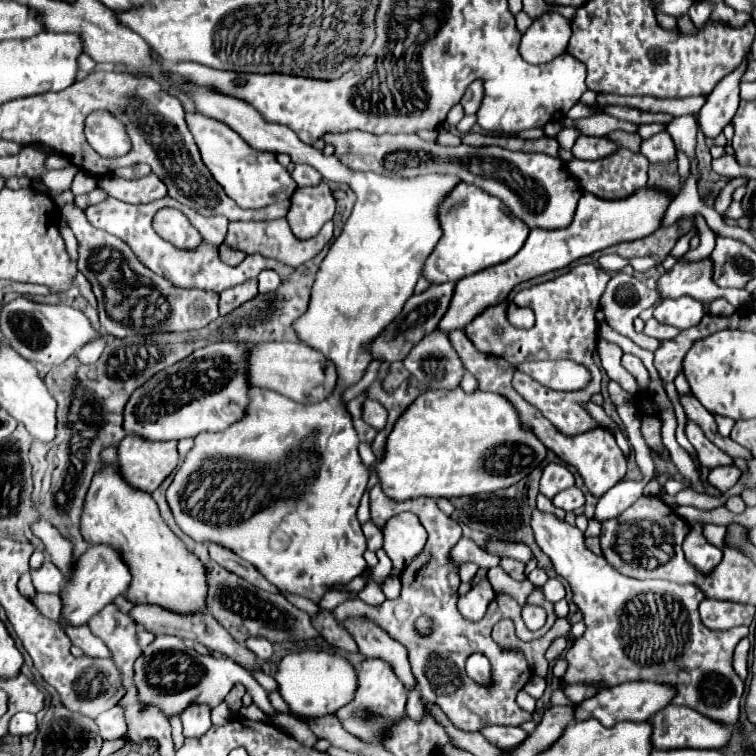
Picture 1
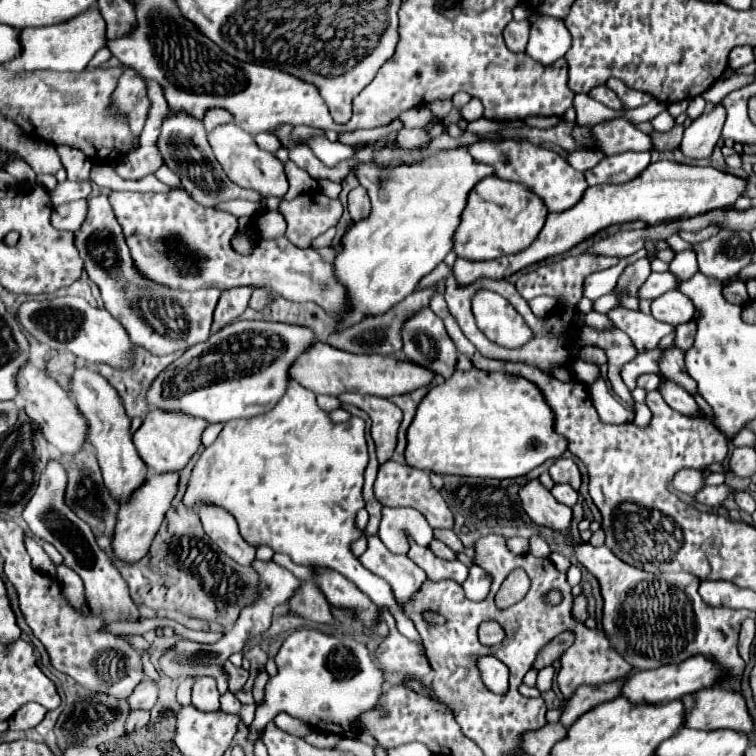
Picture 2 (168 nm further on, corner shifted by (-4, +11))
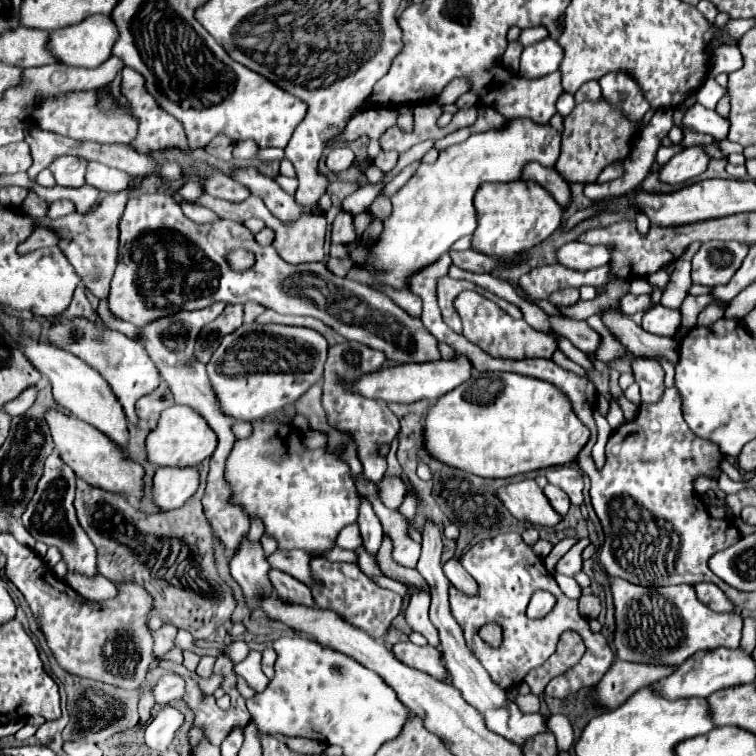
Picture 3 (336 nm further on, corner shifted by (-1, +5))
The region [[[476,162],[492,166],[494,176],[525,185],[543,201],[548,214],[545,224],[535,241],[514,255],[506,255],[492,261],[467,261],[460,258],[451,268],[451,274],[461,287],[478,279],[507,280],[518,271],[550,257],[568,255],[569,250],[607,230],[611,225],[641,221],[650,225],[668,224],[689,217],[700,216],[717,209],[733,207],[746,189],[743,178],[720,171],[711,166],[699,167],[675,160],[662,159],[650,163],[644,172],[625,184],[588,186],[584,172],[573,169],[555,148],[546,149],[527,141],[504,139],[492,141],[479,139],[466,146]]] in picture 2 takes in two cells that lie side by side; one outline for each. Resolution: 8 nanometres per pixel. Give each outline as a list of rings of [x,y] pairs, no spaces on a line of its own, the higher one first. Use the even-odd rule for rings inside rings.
[[[504,138],[496,141],[479,139],[473,144],[468,144],[466,148],[476,162],[492,166],[495,177],[529,188],[530,192],[539,196],[550,213],[571,209],[581,200],[588,186],[584,172],[573,169],[555,148],[546,149],[527,141]]]
[[[662,159],[657,163],[650,163],[644,172],[625,184],[587,186],[581,200],[571,209],[559,213],[548,212],[545,224],[535,241],[519,253],[498,257],[492,261],[467,261],[457,258],[451,268],[451,274],[461,287],[471,285],[478,279],[507,280],[529,265],[545,261],[550,257],[568,255],[569,250],[575,245],[607,230],[611,225],[641,221],[650,226],[688,220],[689,217],[700,216],[706,212],[733,207],[735,201],[742,196],[744,189],[746,189],[744,179],[728,170],[720,171],[711,166],[699,167]]]

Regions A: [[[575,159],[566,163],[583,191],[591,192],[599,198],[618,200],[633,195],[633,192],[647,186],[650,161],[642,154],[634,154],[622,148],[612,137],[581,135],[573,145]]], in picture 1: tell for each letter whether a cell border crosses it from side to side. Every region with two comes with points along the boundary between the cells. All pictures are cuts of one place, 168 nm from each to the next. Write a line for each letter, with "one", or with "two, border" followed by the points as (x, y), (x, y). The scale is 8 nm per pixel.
A: two, border (620, 147), (611, 155), (601, 159), (575, 159)

